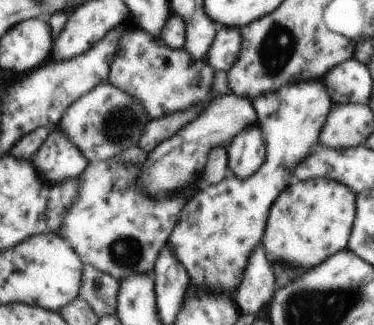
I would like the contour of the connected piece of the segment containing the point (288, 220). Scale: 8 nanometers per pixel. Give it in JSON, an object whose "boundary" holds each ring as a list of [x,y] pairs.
{"boundary":[[[325,178],[295,183],[285,189],[273,203],[261,245],[269,257],[285,261],[281,265],[289,269],[309,271],[333,253],[339,253],[347,247],[356,213],[355,201],[356,193],[347,189],[346,185],[327,181]]]}

